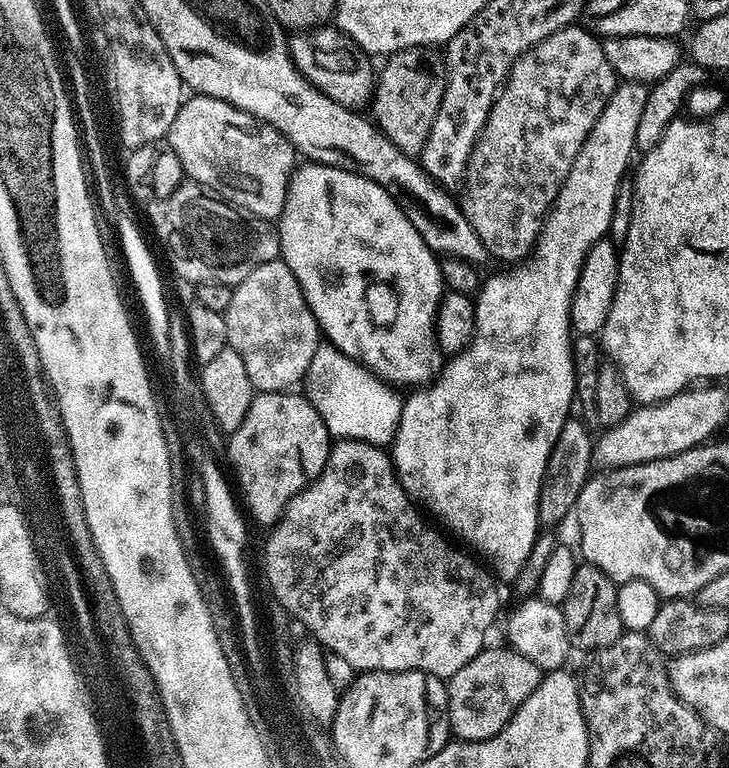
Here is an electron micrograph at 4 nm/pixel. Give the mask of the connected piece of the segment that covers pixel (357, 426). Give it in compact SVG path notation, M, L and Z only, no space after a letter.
M331 346L323 347L310 356L309 375L317 386L315 394L312 394L313 404L326 422L328 431L340 440L391 445L396 439L404 413L404 400L396 393L399 391L357 360L351 360Z

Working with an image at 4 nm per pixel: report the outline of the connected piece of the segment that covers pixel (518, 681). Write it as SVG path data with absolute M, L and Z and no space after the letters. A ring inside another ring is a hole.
M489 647L462 670L458 670L453 680L447 681L448 720L461 741L493 740L511 722L526 698L538 690L542 669L511 647L503 647Z

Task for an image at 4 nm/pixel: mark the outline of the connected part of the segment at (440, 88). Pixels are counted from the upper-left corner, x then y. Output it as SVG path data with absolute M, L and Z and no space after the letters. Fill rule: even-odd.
M409 50L397 56L387 57L384 73L378 76L378 87L374 97L375 123L386 139L402 154L413 158L424 156L424 147L432 133L438 110L442 106L446 80L443 75L428 69L428 60L423 51Z

